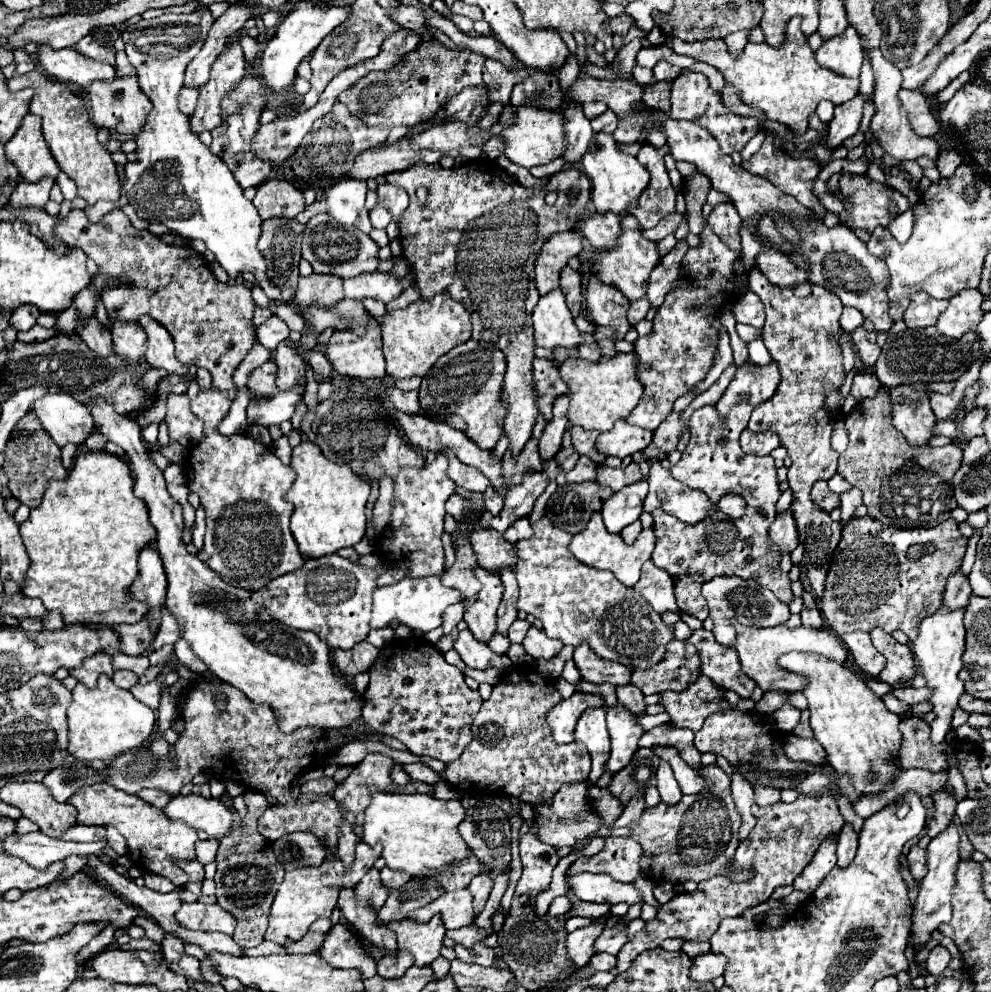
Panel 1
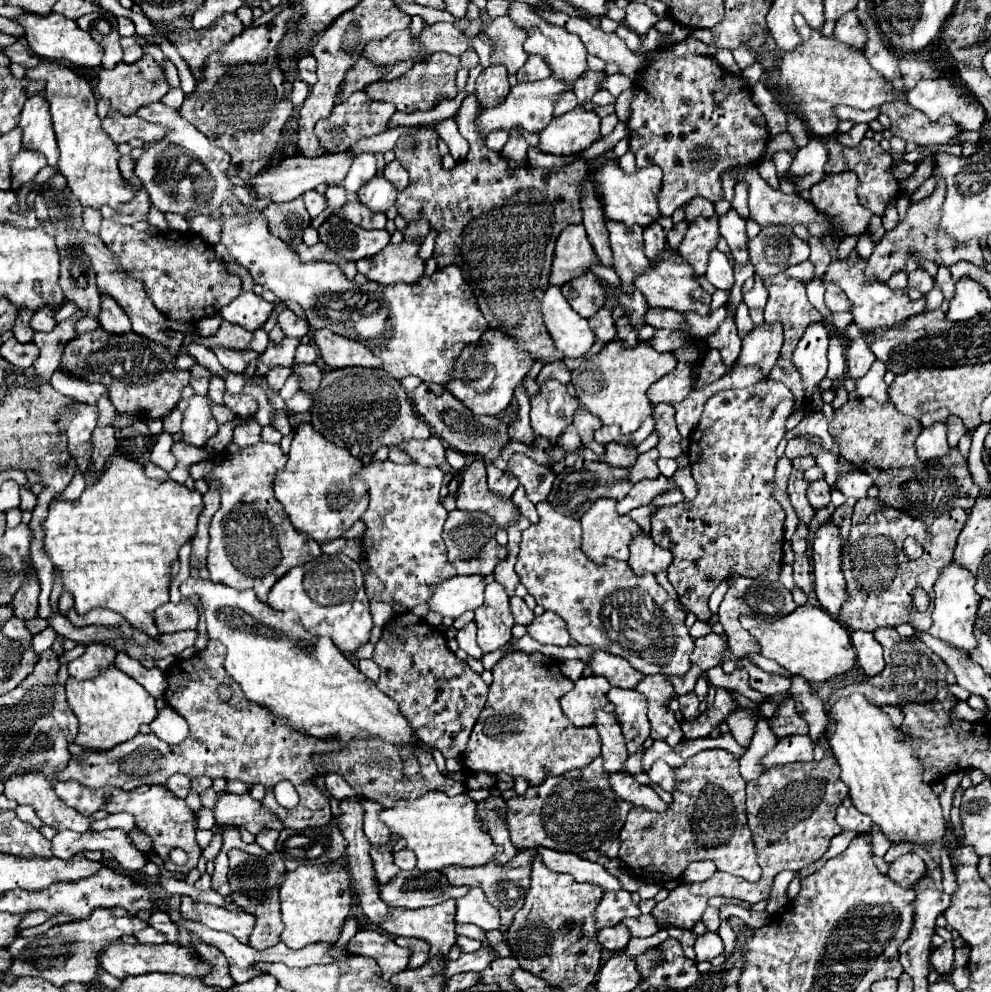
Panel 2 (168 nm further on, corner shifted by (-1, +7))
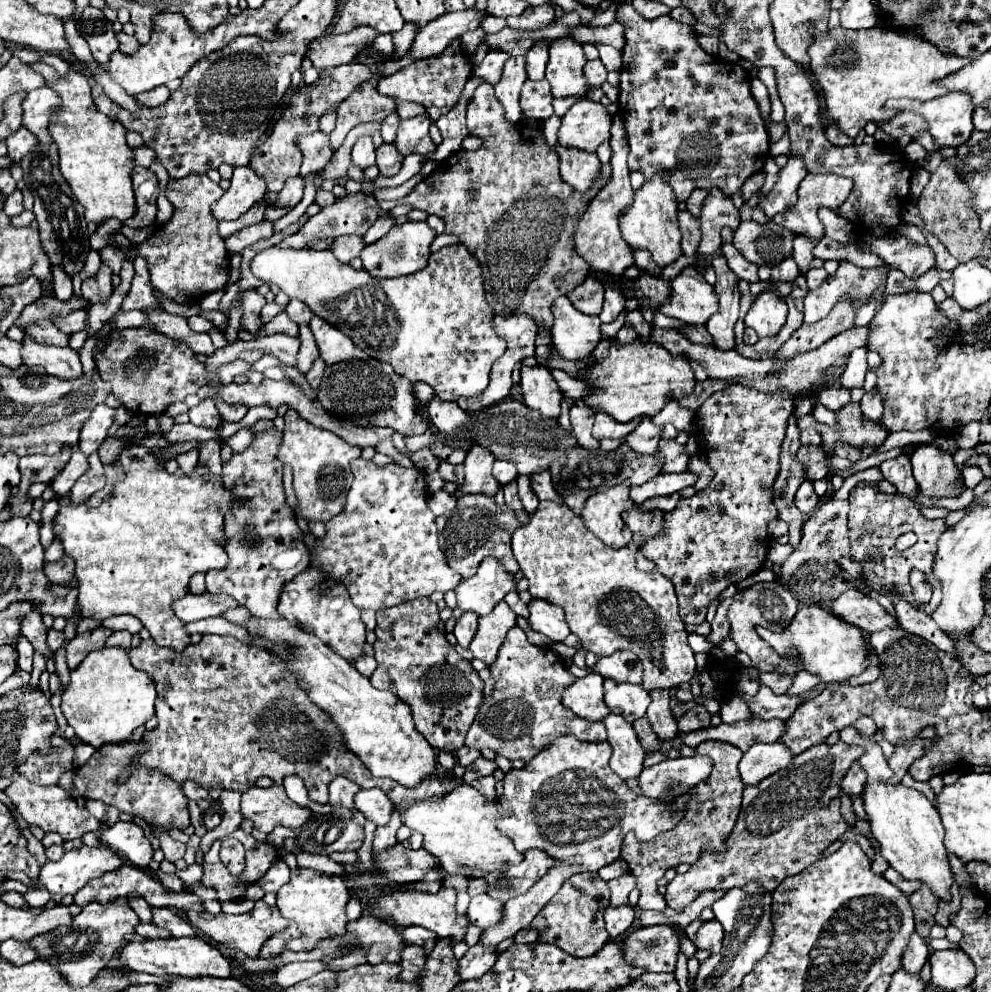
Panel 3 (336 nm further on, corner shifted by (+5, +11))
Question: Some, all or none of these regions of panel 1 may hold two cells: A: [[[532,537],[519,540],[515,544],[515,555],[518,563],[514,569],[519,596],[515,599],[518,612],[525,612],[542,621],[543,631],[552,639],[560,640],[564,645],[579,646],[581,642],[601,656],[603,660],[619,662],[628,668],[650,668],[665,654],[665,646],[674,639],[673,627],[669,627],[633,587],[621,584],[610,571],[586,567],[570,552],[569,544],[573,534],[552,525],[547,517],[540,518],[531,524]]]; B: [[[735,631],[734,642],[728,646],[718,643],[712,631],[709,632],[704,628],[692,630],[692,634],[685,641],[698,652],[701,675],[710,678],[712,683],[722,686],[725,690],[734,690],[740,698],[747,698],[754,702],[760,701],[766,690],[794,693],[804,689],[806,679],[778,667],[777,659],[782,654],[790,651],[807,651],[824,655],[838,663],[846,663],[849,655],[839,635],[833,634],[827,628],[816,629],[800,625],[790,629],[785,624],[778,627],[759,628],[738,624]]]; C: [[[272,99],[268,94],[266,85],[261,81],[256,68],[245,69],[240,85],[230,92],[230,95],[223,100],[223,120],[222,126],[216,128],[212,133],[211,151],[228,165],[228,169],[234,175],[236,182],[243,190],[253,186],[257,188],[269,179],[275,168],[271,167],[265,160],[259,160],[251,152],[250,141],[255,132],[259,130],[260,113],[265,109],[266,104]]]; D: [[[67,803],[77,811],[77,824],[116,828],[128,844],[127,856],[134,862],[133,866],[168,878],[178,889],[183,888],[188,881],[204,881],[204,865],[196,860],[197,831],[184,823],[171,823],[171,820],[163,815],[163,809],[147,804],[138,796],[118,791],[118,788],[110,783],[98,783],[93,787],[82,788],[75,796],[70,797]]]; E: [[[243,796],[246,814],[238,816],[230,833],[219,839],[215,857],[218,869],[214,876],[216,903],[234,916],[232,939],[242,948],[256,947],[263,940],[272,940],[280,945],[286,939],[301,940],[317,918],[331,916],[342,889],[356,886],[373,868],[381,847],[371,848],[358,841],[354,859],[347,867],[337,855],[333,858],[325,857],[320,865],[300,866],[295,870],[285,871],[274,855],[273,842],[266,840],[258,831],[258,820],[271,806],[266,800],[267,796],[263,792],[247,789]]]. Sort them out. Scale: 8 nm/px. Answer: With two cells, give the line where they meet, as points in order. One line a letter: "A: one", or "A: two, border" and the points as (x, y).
A: one
B: two, border (731, 645), (737, 656), (740, 670), (764, 691)
C: one
D: two, border (195, 860), (183, 860), (179, 864), (189, 880)
E: two, border (285, 871), (266, 916), (266, 928), (263, 936), (265, 939)

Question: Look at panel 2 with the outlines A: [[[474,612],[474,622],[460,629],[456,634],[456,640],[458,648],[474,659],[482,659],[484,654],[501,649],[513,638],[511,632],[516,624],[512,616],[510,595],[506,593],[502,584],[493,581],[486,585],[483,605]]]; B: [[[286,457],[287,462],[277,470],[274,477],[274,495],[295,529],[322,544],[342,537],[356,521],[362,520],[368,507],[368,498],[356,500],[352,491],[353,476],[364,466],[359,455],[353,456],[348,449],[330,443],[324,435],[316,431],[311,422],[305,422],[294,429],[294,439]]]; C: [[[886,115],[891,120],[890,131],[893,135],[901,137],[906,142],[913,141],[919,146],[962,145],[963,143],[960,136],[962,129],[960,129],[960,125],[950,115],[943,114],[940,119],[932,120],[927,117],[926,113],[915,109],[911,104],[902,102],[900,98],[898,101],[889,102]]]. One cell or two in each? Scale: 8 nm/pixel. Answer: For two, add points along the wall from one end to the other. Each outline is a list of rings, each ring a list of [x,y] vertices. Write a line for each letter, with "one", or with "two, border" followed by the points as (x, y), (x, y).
A: two, border (474, 621), (477, 627), (475, 640), (478, 647), (484, 653)
B: one
C: one

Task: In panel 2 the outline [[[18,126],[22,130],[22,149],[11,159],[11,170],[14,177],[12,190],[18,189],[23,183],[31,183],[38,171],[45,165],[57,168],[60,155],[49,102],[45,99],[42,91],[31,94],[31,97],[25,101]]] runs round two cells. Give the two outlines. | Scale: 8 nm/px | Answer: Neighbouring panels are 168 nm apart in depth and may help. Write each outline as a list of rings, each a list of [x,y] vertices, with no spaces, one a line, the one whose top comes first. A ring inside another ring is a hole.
[[[42,91],[31,94],[25,101],[18,126],[22,130],[22,148],[44,153],[47,165],[57,168],[60,154],[49,102]]]
[[[22,148],[11,159],[11,170],[14,177],[12,190],[18,189],[23,183],[31,183],[38,171],[47,165],[44,153]]]

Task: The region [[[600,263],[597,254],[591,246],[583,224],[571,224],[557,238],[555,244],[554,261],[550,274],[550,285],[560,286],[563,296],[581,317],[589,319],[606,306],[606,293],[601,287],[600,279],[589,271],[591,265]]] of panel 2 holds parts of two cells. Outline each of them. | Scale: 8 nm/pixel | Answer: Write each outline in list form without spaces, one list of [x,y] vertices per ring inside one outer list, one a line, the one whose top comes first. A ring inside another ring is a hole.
[[[571,224],[557,238],[550,285],[563,286],[568,281],[590,272],[589,267],[600,263],[591,246],[583,224]]]
[[[585,272],[583,276],[568,281],[566,285],[560,286],[563,296],[581,317],[589,319],[606,306],[606,293],[601,287],[600,279],[591,272]]]

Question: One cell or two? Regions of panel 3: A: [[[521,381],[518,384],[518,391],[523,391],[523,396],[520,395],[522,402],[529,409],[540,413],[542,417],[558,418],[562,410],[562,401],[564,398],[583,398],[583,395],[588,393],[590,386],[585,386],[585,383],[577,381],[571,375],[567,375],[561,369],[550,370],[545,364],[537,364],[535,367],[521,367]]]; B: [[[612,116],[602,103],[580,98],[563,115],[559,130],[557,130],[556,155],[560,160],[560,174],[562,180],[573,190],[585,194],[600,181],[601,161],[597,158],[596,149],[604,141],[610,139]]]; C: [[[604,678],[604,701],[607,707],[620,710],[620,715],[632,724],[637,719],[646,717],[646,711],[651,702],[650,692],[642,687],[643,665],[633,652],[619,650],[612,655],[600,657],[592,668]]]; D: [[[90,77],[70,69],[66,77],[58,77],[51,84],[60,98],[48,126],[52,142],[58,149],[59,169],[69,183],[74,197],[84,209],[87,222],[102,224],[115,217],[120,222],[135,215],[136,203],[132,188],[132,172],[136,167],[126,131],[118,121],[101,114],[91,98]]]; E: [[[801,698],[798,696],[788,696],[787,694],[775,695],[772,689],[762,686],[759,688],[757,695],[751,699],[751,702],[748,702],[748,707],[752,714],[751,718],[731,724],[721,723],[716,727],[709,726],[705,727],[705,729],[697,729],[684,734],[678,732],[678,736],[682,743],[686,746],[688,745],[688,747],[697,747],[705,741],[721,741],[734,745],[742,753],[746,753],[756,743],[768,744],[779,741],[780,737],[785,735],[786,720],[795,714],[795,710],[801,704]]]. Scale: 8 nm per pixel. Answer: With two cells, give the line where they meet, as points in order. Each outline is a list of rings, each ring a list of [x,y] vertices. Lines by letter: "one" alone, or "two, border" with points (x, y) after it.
A: two, border (551, 370), (550, 375), (564, 397)
B: two, border (557, 144), (576, 148), (595, 152)
C: two, border (604, 679), (610, 678), (617, 682), (641, 684)
D: one
E: two, border (752, 716), (759, 716), (762, 719), (775, 717), (785, 720)

